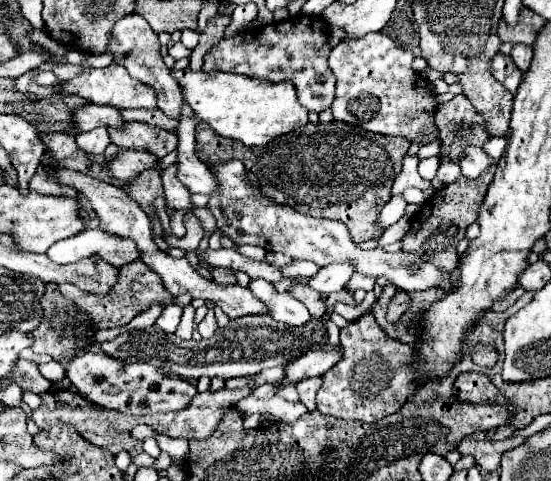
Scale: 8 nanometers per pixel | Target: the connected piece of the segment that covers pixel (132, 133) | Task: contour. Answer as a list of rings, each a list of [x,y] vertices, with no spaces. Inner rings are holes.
[[[126,122],[122,128],[108,128],[112,144],[120,148],[148,150],[158,158],[164,158],[168,152],[176,150],[176,134],[142,124],[142,122]]]

